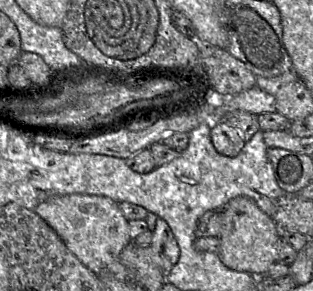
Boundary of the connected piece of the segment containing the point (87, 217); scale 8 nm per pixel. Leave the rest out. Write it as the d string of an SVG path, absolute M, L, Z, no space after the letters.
M70 194L52 197L34 210L62 239L66 247L95 274L115 261L132 242L129 221L117 202L106 196Z

